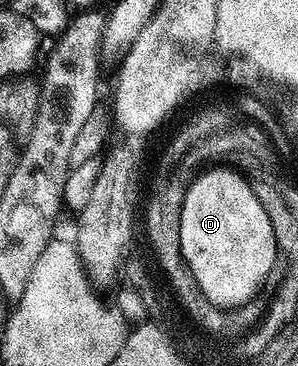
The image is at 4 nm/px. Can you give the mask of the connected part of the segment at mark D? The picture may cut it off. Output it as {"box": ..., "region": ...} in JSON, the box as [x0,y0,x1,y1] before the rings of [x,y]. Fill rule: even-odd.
{"box":[183,166,278,306],"region":[[[208,166],[200,172],[184,207],[183,240],[188,260],[192,260],[196,275],[204,285],[200,293],[210,303],[219,306],[235,306],[255,297],[260,292],[260,283],[271,274],[272,267],[278,264],[274,230],[271,229],[266,211],[254,190],[243,181],[241,173],[231,166]]]}

